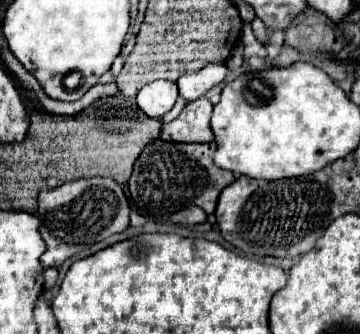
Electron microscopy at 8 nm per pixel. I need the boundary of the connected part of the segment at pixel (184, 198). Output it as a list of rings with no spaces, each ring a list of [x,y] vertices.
[[[156,139],[146,145],[140,153],[134,173],[128,181],[130,199],[136,211],[152,221],[168,221],[172,213],[186,209],[188,205],[198,205],[206,213],[216,211],[218,197],[226,185],[236,177],[214,165],[216,143],[170,143]]]

